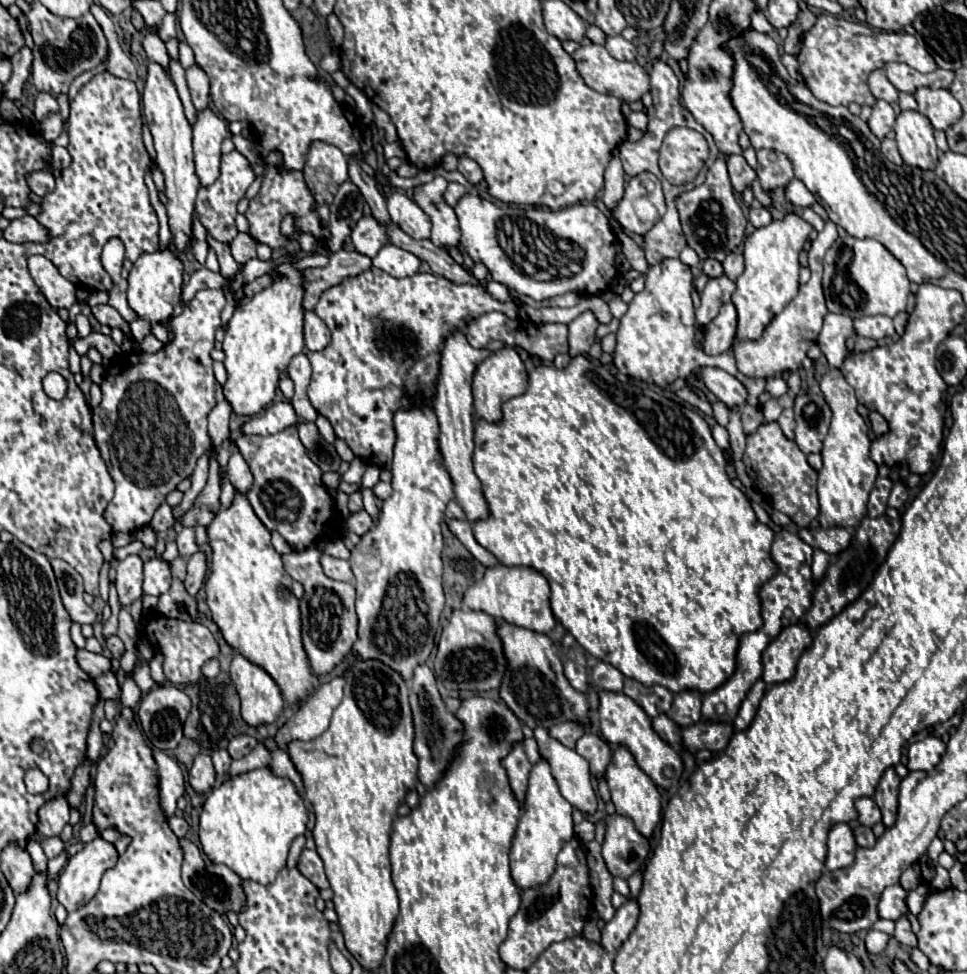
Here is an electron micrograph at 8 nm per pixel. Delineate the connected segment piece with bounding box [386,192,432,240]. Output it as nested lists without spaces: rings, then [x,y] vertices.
[[[394,192],[386,198],[386,204],[394,224],[398,224],[408,236],[416,240],[430,238],[430,226],[432,226],[430,218],[422,212],[422,208],[414,200]]]

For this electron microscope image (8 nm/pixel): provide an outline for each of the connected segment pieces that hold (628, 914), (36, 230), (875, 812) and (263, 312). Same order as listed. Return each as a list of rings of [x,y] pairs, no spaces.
[[[628,898],[626,904],[616,910],[614,918],[602,930],[602,946],[606,952],[612,954],[622,946],[622,942],[634,930],[638,922],[638,914],[640,914],[640,908],[638,908],[636,898]]]
[[[24,216],[10,222],[4,230],[4,238],[8,242],[46,242],[48,232],[36,222],[34,216]]]
[[[858,798],[856,800],[856,812],[858,812],[858,822],[862,826],[874,826],[876,822],[882,820],[880,808],[876,806],[876,802],[872,798]]]
[[[284,262],[268,274],[274,276],[274,282],[236,308],[222,342],[228,372],[224,396],[238,416],[252,416],[264,410],[274,400],[280,372],[286,370],[292,356],[304,350],[304,274],[294,262]]]

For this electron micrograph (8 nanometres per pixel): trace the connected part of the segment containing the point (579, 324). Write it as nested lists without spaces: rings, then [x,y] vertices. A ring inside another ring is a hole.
[[[592,310],[582,312],[578,318],[574,318],[568,328],[568,344],[570,344],[570,356],[576,354],[586,354],[590,350],[590,346],[594,344],[594,336],[596,336],[596,328],[600,326],[600,322],[596,320]]]

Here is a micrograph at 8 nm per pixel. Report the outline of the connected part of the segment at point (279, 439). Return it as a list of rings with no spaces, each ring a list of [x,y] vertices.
[[[296,426],[284,428],[270,436],[244,434],[236,440],[236,448],[254,474],[254,484],[246,498],[262,524],[268,530],[280,532],[280,536],[294,550],[306,550],[318,538],[324,538],[326,524],[336,518],[334,498],[328,494],[326,486],[320,480],[322,470],[306,456]]]

